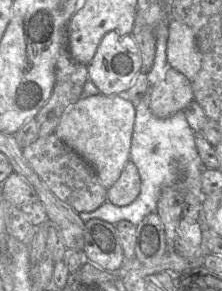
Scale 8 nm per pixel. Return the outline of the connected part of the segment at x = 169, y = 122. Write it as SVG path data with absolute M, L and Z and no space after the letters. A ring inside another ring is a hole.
M149 91L135 108L130 161L136 165L140 174L140 193L127 206L116 206L107 201L92 212L78 213L84 222L90 219L101 219L115 225L122 220L127 220L138 225L144 217L156 212L158 199L165 187L178 187L183 190L186 204L196 204L204 200L202 173L205 167L196 148L196 133L189 126L184 111L178 111L163 119L154 116L149 108Z

